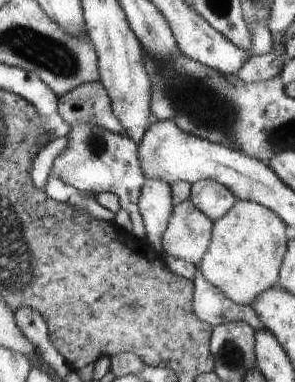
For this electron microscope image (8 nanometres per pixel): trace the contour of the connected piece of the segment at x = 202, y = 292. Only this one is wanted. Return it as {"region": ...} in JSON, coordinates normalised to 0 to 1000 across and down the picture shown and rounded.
{"region":[[[668,704],[668,720],[647,741],[658,741],[654,817],[685,846],[725,859],[759,846],[827,840],[858,866],[902,866],[854,804],[820,804],[773,788],[732,751],[685,725],[678,704]]]}

